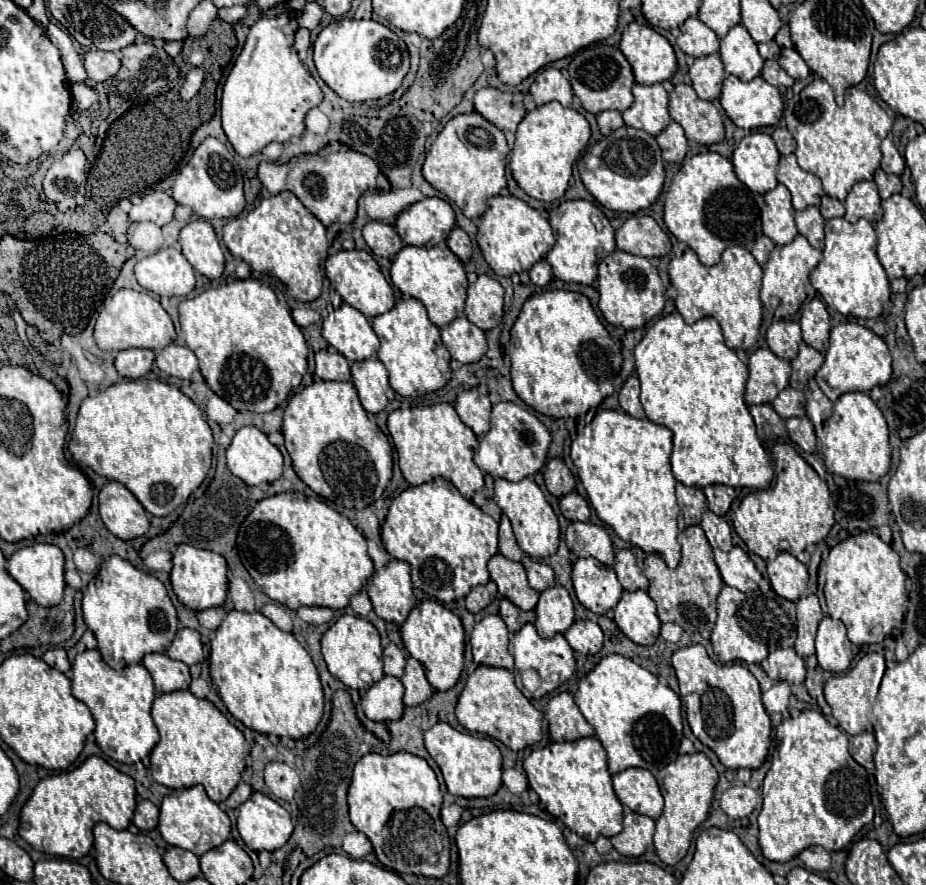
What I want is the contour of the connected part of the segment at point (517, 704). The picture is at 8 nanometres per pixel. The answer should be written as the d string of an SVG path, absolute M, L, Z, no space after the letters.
M479 666L465 682L455 708L457 720L469 730L503 742L511 750L523 750L541 740L543 714L515 686L515 674L505 668Z

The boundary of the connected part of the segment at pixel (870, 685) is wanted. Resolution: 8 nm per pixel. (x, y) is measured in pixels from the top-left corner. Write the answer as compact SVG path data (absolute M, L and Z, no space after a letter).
M877 652L863 656L855 668L851 668L849 672L837 674L833 678L829 678L825 682L825 700L833 710L833 718L837 720L837 724L851 736L859 734L859 732L871 732L873 724L871 724L871 711L875 696L877 696L881 680L885 672L885 658Z

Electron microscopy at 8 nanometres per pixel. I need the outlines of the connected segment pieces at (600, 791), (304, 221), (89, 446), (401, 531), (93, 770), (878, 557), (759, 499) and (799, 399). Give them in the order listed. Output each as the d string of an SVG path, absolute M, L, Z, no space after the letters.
M595 736L579 738L575 742L553 742L539 748L525 758L523 768L529 786L539 794L547 812L581 838L595 842L597 836L611 838L623 830L623 806L613 792L607 754Z
M281 192L259 202L247 216L237 216L223 226L223 242L235 258L247 262L255 272L275 274L297 302L311 302L321 294L321 262L327 258L325 226L291 192Z
M123 380L107 390L87 396L81 402L77 424L69 442L69 452L77 464L89 466L107 480L123 484L153 516L167 516L201 486L211 468L213 434L201 410L177 386L161 380Z
M443 478L403 490L389 506L381 526L385 550L411 564L411 580L425 594L451 602L467 596L473 586L487 584L487 562L497 554L497 522Z
M91 756L79 768L47 776L35 786L21 810L19 836L39 852L79 860L93 844L93 826L97 822L107 822L115 830L125 830L131 824L135 798L131 776L121 774L103 758Z
M873 532L849 535L831 548L829 558L818 571L817 593L824 614L841 620L853 644L883 642L883 638L903 622L907 574L899 566L897 552Z
M777 444L772 449L771 456L775 463L776 484L769 490L759 490L743 498L741 506L733 515L733 528L739 534L739 538L747 544L751 552L761 556L763 560L773 560L777 552L791 552L793 556L803 552L807 546L821 542L831 526L835 524L834 513L832 509L832 499L827 484L817 476L817 472L795 452L793 446L789 444Z
M787 386L773 400L773 408L783 420L787 420L791 416L805 416L805 396L803 396L803 392Z

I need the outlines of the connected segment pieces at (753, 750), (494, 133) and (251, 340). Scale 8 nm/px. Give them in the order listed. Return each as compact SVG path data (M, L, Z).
M701 644L677 650L671 662L693 734L719 756L723 766L733 770L759 768L769 752L771 720L763 708L755 676L741 664L715 664Z
M479 112L459 114L445 124L431 144L423 162L423 176L433 188L453 200L467 218L475 220L485 212L487 198L497 196L507 186L507 154L509 144L503 130L479 116Z
M235 280L221 288L209 288L195 298L187 298L179 304L179 322L185 344L199 358L199 370L209 388L235 410L271 412L287 400L293 388L301 384L307 372L307 342L301 328L293 322L287 306L281 306L274 289L262 280Z

